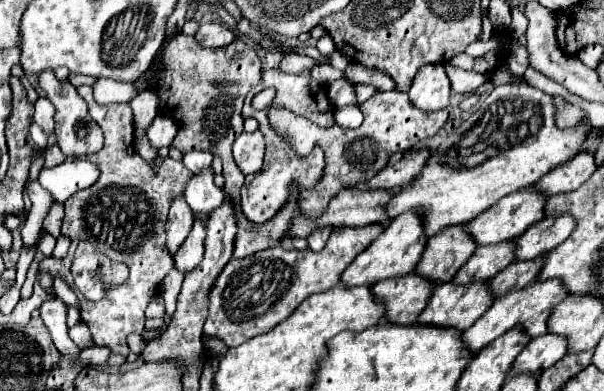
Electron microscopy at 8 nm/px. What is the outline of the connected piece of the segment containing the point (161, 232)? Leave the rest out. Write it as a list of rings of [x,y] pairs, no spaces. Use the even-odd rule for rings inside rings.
[[[85,87],[77,89],[79,95],[87,101],[89,105],[89,115],[101,125],[103,135],[105,135],[105,145],[101,151],[93,153],[89,157],[91,163],[95,163],[101,169],[101,177],[97,179],[97,183],[93,183],[89,189],[83,189],[79,193],[75,193],[69,201],[65,201],[65,219],[61,225],[61,235],[71,239],[71,247],[65,259],[43,259],[39,263],[39,267],[51,271],[51,275],[63,275],[63,279],[71,285],[71,289],[77,293],[79,297],[79,305],[81,305],[81,321],[89,325],[91,337],[95,341],[95,345],[105,345],[115,353],[127,355],[129,347],[127,347],[127,335],[129,333],[139,333],[145,327],[145,309],[147,303],[151,299],[151,293],[159,289],[163,277],[173,269],[173,257],[169,255],[167,247],[165,247],[165,221],[167,221],[167,211],[171,207],[173,197],[181,195],[185,183],[189,181],[189,177],[193,175],[191,171],[187,171],[181,162],[172,158],[167,158],[162,165],[153,169],[149,167],[149,163],[141,157],[137,157],[137,153],[133,151],[133,113],[129,105],[97,105],[93,99],[93,91],[85,91]],[[79,241],[89,241],[93,247],[97,247],[101,253],[105,253],[109,259],[121,261],[129,267],[129,277],[123,285],[116,286],[107,295],[97,301],[91,303],[89,299],[83,297],[83,293],[75,287],[73,277],[71,277],[71,259],[75,253],[75,247]]]

